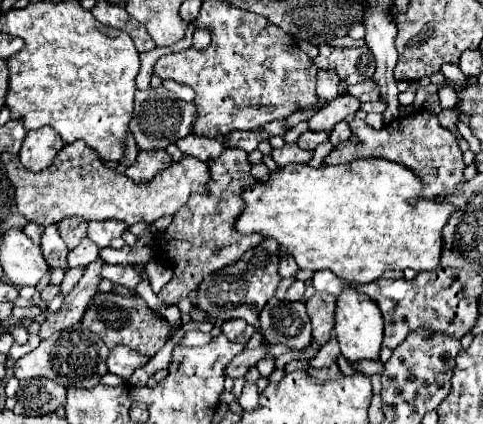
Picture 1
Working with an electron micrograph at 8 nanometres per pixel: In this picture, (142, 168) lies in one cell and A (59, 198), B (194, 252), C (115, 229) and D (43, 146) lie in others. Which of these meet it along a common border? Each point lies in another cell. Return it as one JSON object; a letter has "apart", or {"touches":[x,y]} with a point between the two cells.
{"A":{"touches":[148,180]},"B":"apart","C":"apart","D":"apart"}

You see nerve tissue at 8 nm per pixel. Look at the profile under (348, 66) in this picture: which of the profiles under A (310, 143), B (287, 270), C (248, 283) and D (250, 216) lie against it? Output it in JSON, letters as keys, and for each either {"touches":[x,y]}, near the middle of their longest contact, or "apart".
{"A":"apart","B":"apart","C":"apart","D":"apart"}

